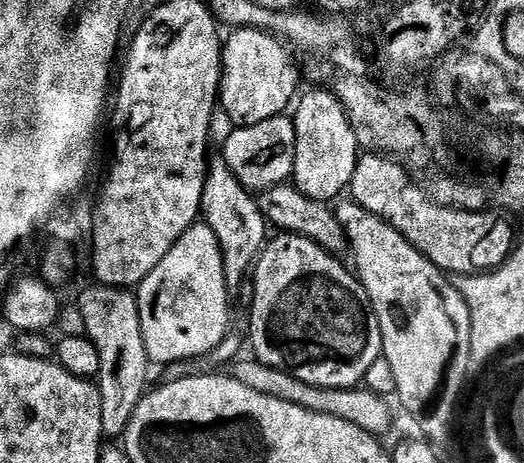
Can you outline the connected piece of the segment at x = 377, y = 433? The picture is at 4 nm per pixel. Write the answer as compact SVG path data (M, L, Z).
M238 359L231 362L228 367L228 375L260 394L282 399L283 402L294 403L295 406L304 407L318 414L334 415L335 418L345 419L348 423L354 423L360 430L364 430L375 437L382 437L388 427L386 399L381 394L376 393L375 390L367 388L364 390L364 387L351 389L318 388L302 383L301 380L294 379L288 372L262 364L258 360L244 360Z

